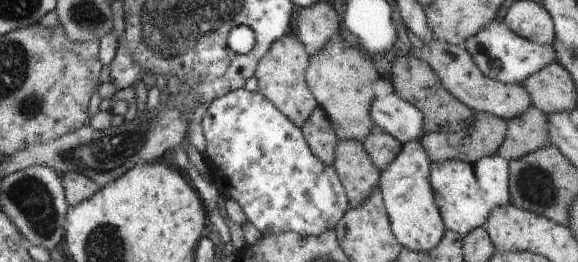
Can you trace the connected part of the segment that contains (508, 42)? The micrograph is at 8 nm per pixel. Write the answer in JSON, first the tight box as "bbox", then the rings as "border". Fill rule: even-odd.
{"bbox":[463,18,557,85],"border":[[[498,18],[481,26],[475,34],[469,36],[463,48],[484,76],[507,85],[523,85],[532,75],[557,61],[553,44],[541,45],[523,39]]]}

